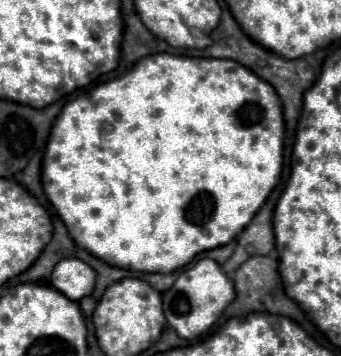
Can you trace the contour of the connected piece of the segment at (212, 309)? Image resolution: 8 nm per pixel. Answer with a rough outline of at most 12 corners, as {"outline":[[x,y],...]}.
{"outline":[[201,258],[163,292],[163,312],[181,338],[209,330],[235,286]]}

